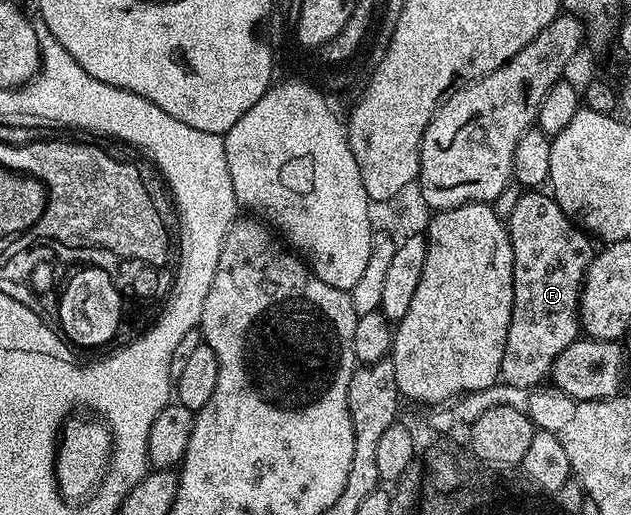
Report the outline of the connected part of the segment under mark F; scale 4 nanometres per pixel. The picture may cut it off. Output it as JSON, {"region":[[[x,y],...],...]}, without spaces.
{"region":[[[526,190],[519,195],[516,206],[508,213],[508,231],[514,259],[514,293],[500,380],[503,385],[529,390],[539,387],[545,381],[542,379],[551,375],[558,355],[579,339],[582,285],[586,283],[586,267],[594,260],[596,248],[590,245],[591,237],[566,216],[553,196],[542,190]]]}

